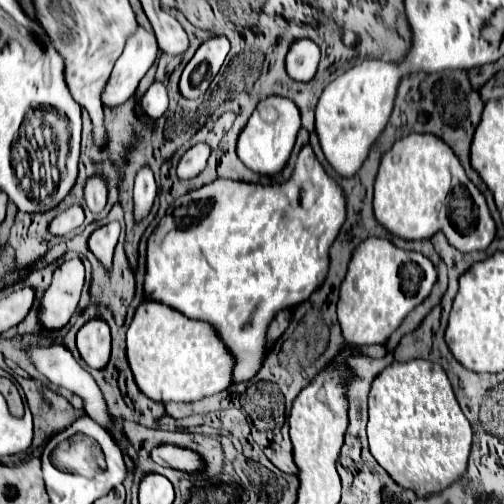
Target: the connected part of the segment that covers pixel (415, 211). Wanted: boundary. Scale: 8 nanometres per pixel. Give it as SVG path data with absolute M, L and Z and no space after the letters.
M406 135L382 155L372 205L376 221L406 241L430 239L436 231L444 231L450 245L466 253L486 249L496 237L484 195L470 183L454 151L434 135Z

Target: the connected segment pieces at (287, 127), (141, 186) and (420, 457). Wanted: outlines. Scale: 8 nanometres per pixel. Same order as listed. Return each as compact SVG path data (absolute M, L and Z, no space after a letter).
M268 97L268 99L258 103L248 125L240 131L238 141L236 141L236 155L240 155L240 161L250 171L272 177L272 175L280 173L284 169L284 165L288 163L298 129L300 129L298 107L286 97Z
M144 165L142 169L138 169L136 179L134 179L134 219L136 221L146 219L154 197L156 197L154 175L152 175L150 167Z
M414 359L408 363L394 361L386 367L372 383L368 397L368 443L370 453L380 463L380 467L404 489L414 491L418 497L438 495L454 481L458 481L466 471L466 461L472 443L472 427L464 417L452 385L444 369L436 363Z

